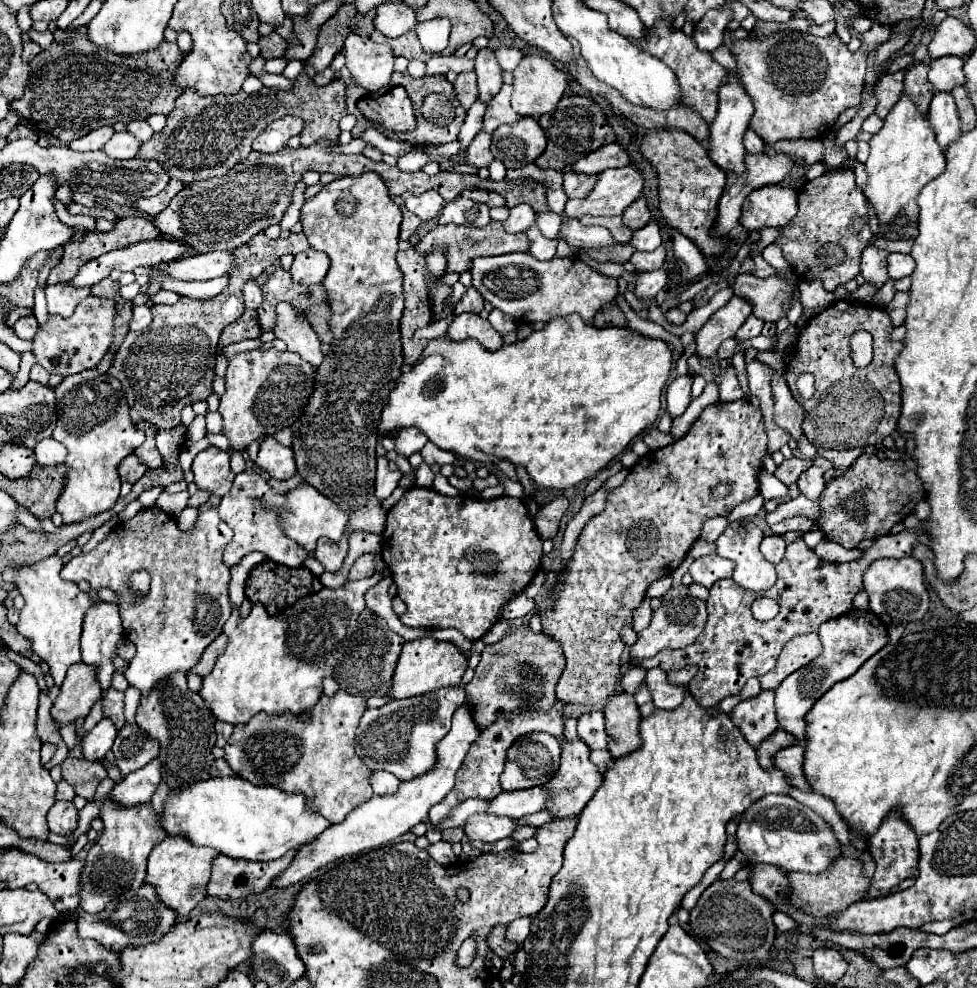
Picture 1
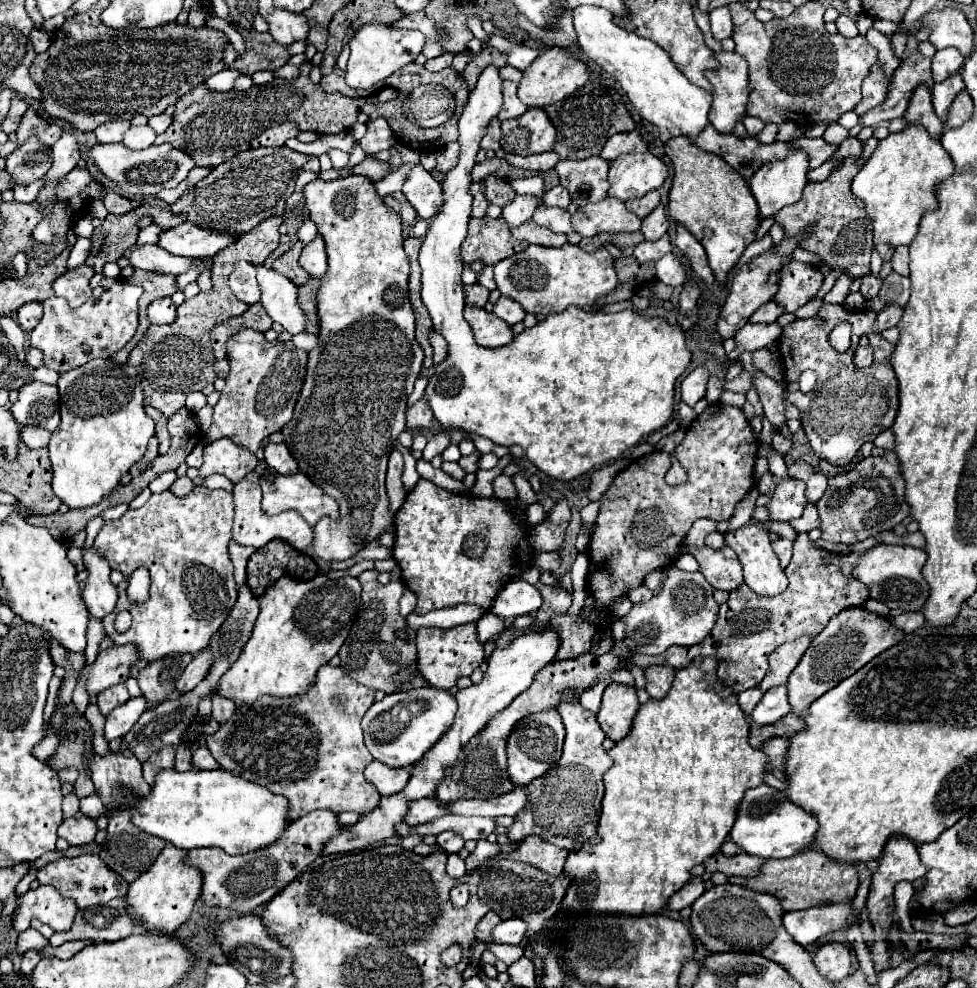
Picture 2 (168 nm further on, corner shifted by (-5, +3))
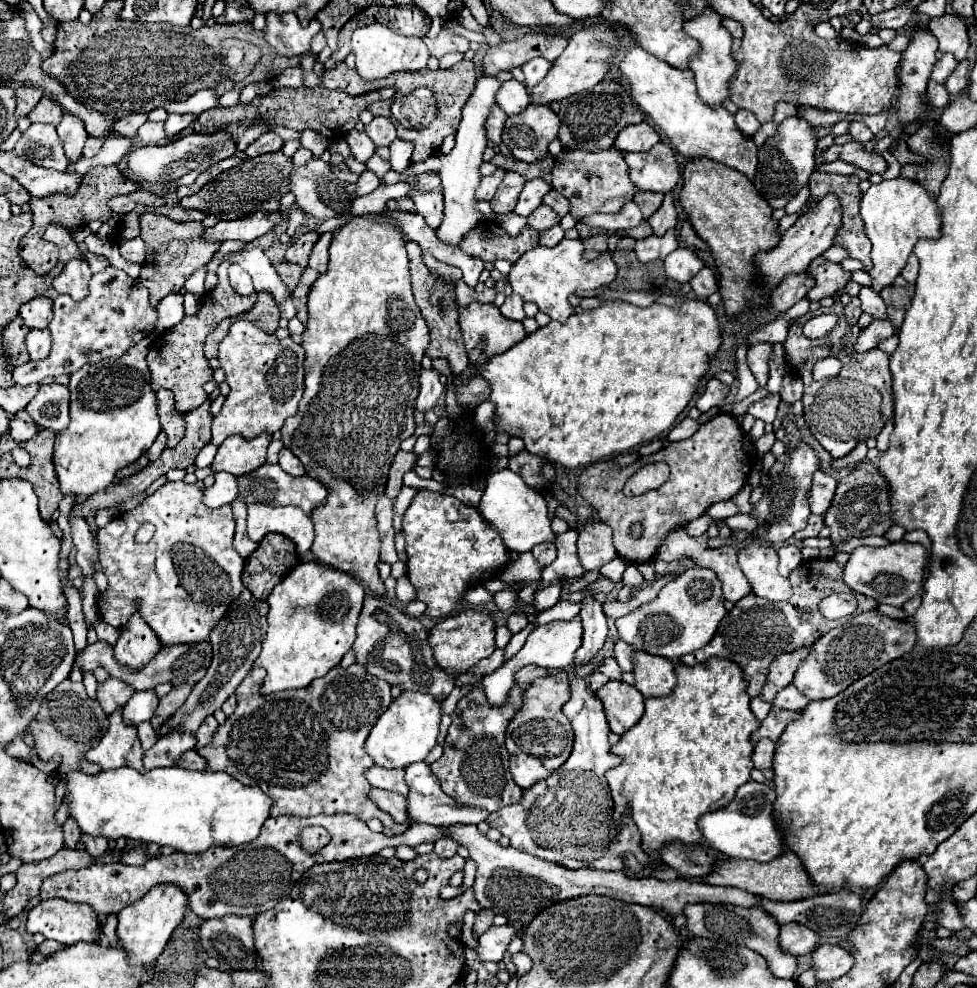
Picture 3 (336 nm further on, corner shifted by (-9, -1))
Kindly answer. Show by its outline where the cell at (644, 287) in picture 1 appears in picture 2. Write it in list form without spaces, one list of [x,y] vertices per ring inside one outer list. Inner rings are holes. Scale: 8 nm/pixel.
[[[668,253],[660,261],[656,261],[656,279],[670,287],[678,287],[684,283],[686,271],[674,253]]]

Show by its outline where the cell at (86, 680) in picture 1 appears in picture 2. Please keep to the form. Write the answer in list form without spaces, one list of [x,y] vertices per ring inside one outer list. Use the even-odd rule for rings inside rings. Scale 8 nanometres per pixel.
[[[114,645],[100,651],[92,665],[84,665],[80,679],[86,679],[88,695],[98,695],[100,691],[124,683],[130,673],[130,665],[138,661],[134,645]]]

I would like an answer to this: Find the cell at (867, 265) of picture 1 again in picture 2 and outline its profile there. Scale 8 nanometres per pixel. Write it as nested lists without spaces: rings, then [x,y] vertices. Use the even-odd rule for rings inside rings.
[[[868,273],[862,277],[862,287],[860,287],[860,293],[866,297],[866,299],[872,299],[874,295],[878,295],[882,287],[882,279],[880,275],[874,275],[874,273]]]

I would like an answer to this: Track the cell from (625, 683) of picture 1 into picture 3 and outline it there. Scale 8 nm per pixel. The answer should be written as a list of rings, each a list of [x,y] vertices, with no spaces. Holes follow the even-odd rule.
[[[606,657],[606,659],[600,663],[598,671],[604,673],[608,679],[622,679],[622,671],[620,671],[620,667],[618,667],[618,663],[616,663],[614,657]]]

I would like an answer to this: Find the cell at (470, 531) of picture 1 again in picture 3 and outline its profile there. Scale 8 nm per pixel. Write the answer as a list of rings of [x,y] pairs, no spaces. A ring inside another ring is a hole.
[[[420,489],[404,513],[402,533],[408,553],[408,579],[418,593],[418,601],[428,607],[426,617],[440,619],[460,609],[460,597],[468,587],[480,585],[508,563],[508,549],[478,509],[428,489]]]

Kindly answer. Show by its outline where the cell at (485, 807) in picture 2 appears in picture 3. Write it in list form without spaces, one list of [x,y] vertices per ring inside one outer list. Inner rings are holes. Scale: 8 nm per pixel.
[[[420,761],[406,767],[406,785],[410,787],[410,797],[406,797],[406,813],[410,813],[412,823],[428,823],[428,825],[456,825],[456,823],[480,823],[486,821],[488,811],[476,809],[476,807],[464,807],[458,805],[454,799],[450,799],[438,785],[438,779],[430,771],[430,767]]]

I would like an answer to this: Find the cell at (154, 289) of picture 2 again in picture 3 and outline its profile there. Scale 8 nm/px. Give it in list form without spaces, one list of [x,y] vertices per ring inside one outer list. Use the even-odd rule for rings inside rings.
[[[146,211],[140,215],[140,237],[146,243],[148,263],[142,265],[140,281],[150,289],[150,299],[156,305],[162,297],[170,293],[180,293],[180,287],[184,281],[202,265],[208,263],[210,257],[218,251],[220,243],[208,243],[202,239],[204,225],[200,221],[196,223],[178,223],[164,215]]]

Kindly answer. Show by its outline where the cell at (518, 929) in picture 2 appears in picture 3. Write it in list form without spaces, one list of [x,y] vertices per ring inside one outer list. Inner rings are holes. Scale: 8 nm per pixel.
[[[512,925],[490,927],[486,933],[482,933],[482,937],[478,937],[478,949],[476,949],[478,959],[498,963],[502,959],[502,955],[506,953],[508,943],[514,935],[516,935],[516,931],[512,929]]]

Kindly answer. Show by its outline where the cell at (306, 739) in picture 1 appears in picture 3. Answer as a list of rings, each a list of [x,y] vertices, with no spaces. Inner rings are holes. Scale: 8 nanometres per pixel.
[[[352,663],[350,667],[332,667],[324,677],[314,679],[308,687],[298,691],[280,691],[272,695],[262,695],[258,689],[262,681],[256,681],[256,675],[264,675],[262,667],[254,667],[240,687],[236,689],[238,707],[236,711],[220,725],[212,737],[212,741],[196,749],[200,757],[206,759],[206,771],[226,771],[230,777],[238,779],[244,785],[258,785],[270,799],[270,815],[294,815],[294,817],[310,817],[310,815],[334,815],[334,813],[352,813],[362,821],[377,818],[384,827],[394,829],[396,835],[406,833],[410,825],[398,825],[388,813],[382,813],[366,795],[370,791],[370,783],[364,777],[364,771],[374,765],[372,757],[364,751],[364,741],[378,721],[378,717],[392,703],[390,685],[378,677],[370,677],[364,665]]]

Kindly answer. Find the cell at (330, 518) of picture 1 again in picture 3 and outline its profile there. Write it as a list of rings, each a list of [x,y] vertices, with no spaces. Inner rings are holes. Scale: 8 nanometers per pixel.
[[[264,463],[262,467],[242,475],[242,477],[236,477],[238,481],[238,495],[242,497],[244,503],[250,503],[250,501],[260,501],[260,503],[268,503],[268,505],[296,505],[300,507],[304,513],[312,513],[312,509],[326,499],[326,489],[320,481],[316,479],[310,479],[308,475],[302,475],[302,477],[292,477],[288,475],[286,471],[282,471],[282,467],[278,463]]]

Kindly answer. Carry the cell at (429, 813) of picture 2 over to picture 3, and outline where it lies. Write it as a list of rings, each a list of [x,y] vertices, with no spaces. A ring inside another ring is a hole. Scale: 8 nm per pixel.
[[[370,789],[368,797],[378,803],[378,809],[386,811],[388,815],[392,815],[392,819],[396,823],[410,823],[410,819],[406,817],[406,807],[404,807],[404,797],[400,793],[394,791],[384,791],[384,789]]]

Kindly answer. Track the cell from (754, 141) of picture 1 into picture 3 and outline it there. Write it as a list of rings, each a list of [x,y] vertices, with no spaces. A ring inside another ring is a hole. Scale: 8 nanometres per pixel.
[[[738,109],[738,113],[736,113],[734,117],[736,117],[738,129],[740,129],[742,133],[746,133],[746,135],[754,135],[754,133],[758,131],[758,127],[760,127],[758,119],[756,119],[750,111],[746,111],[746,109]]]

